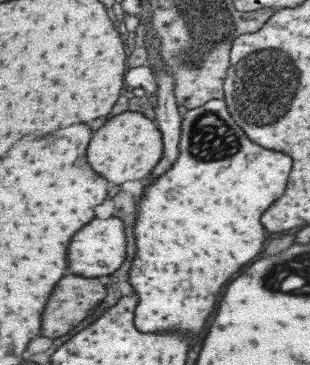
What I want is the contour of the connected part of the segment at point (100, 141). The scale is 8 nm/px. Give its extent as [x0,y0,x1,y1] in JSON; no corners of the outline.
[88,111,164,184]

